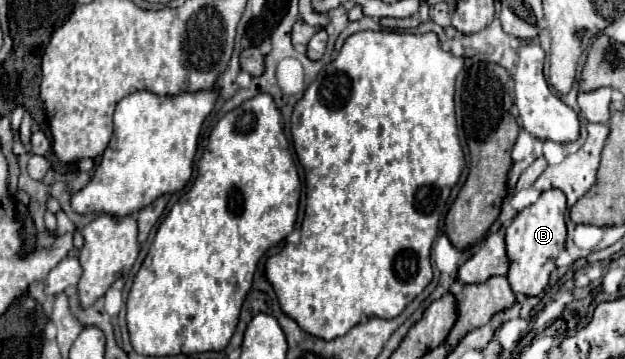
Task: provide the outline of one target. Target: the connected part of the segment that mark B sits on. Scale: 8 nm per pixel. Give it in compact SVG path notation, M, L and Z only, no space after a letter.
M548 190L542 192L540 198L516 214L512 224L506 228L506 254L510 262L508 270L508 282L516 294L524 296L538 296L548 280L554 266L554 260L564 250L566 240L566 196L560 190Z

